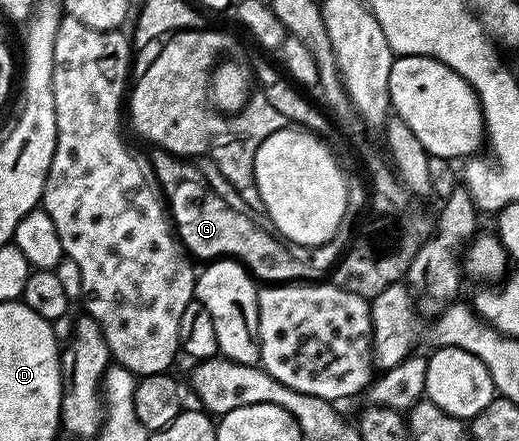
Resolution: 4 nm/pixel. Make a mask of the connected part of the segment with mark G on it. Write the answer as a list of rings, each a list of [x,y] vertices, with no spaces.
[[[154,149],[152,153],[149,158],[150,164],[153,165],[152,177],[158,187],[165,186],[167,210],[171,215],[176,237],[180,245],[184,246],[194,259],[234,259],[240,262],[254,279],[265,284],[293,284],[298,280],[312,279],[309,278],[313,274],[311,263],[296,258],[292,254],[294,251],[276,233],[268,229],[265,231],[257,223],[260,221],[229,208],[206,185],[203,176],[196,170],[192,161],[179,158],[166,150]]]

